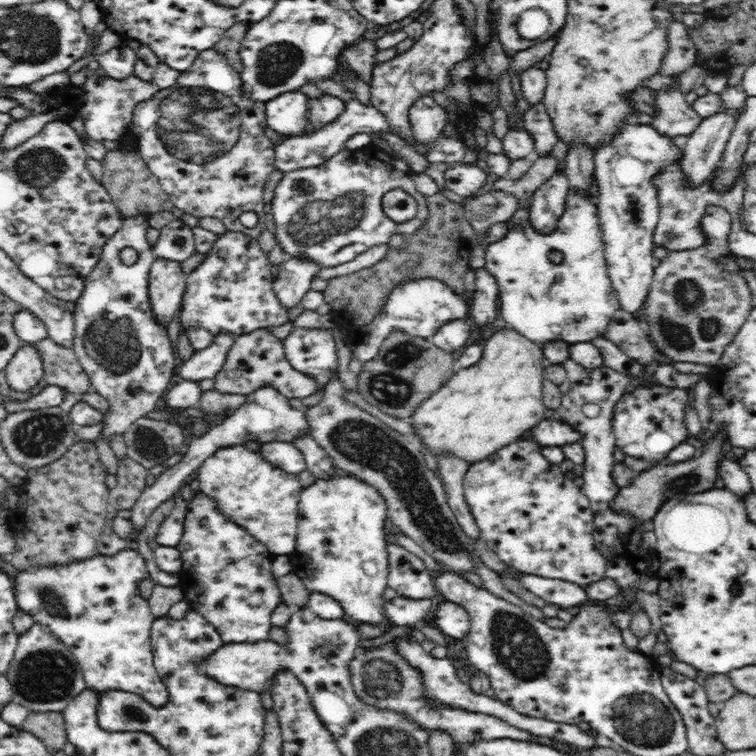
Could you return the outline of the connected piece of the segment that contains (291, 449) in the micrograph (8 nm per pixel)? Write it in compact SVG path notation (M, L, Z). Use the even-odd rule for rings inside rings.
M266 442L260 444L260 455L268 462L290 474L306 470L304 455L290 442Z

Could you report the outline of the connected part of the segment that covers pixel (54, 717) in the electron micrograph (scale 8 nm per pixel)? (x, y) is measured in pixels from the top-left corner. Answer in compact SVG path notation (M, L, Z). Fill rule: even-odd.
M34 712L20 725L26 732L31 732L39 738L54 755L58 750L64 748L67 742L63 714L61 712Z

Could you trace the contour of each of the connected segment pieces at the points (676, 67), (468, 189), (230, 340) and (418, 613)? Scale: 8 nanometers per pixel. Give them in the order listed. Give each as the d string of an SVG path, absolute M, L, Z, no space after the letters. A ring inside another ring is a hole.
M676 16L668 26L668 43L670 48L664 56L660 75L671 77L679 76L684 70L692 68L699 62L697 48L689 35L689 26L682 23L682 19Z
M452 163L444 172L446 188L464 198L474 195L486 184L487 174L477 165L468 163Z
M222 332L214 337L212 345L208 349L195 351L194 354L183 362L178 370L178 377L181 380L197 382L214 378L226 360L232 344L236 342L236 334Z
M396 597L384 602L384 615L394 626L413 627L423 620L431 611L433 600L413 600Z

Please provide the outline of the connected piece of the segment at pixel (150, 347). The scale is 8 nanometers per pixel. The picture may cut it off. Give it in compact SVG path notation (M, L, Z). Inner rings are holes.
M124 217L120 230L104 244L98 264L85 279L80 298L75 300L73 350L93 388L109 404L109 409L103 415L103 430L97 438L104 442L108 442L114 434L123 434L136 419L146 417L150 410L154 410L156 402L166 392L166 386L170 386L176 368L175 349L168 337L167 327L155 319L148 296L148 279L155 261L152 246L146 241L146 230L149 227L148 217ZM127 246L134 248L138 254L138 260L132 265L126 265L120 260L120 251Z

